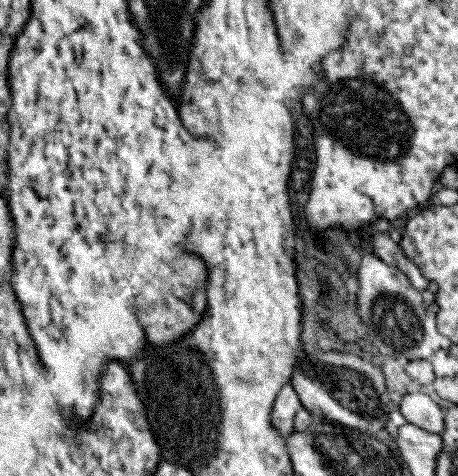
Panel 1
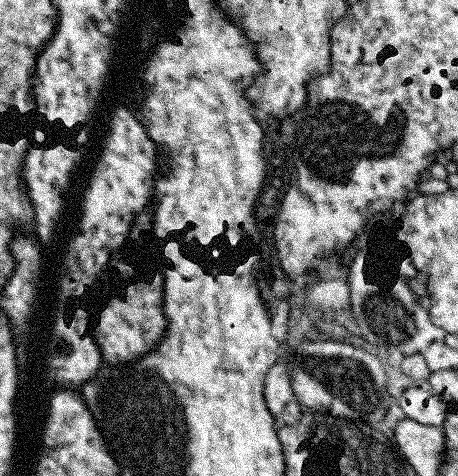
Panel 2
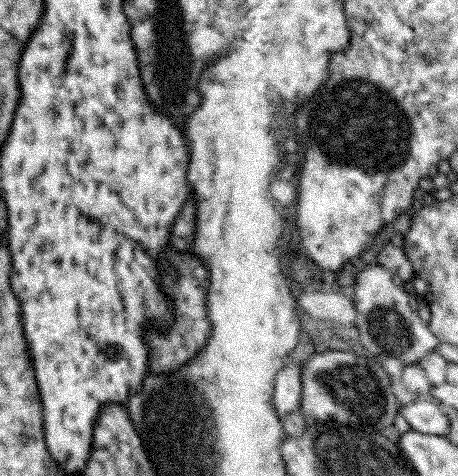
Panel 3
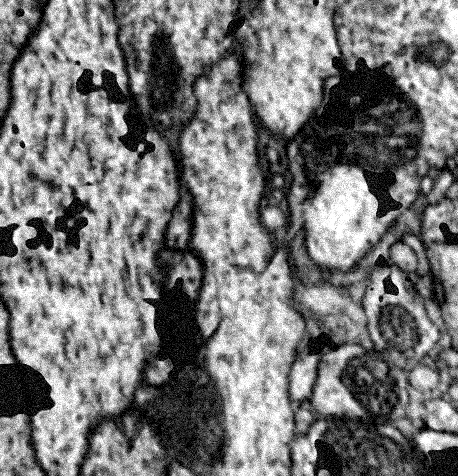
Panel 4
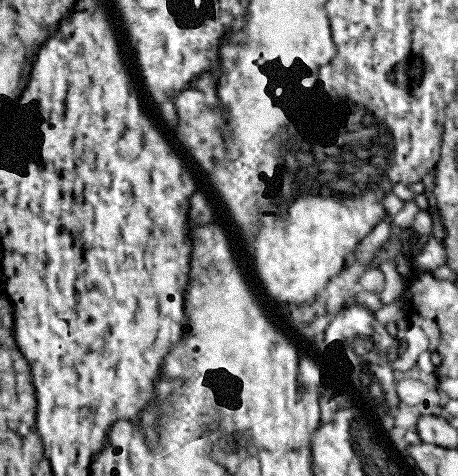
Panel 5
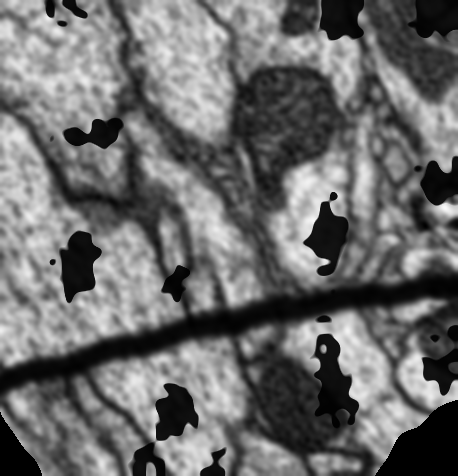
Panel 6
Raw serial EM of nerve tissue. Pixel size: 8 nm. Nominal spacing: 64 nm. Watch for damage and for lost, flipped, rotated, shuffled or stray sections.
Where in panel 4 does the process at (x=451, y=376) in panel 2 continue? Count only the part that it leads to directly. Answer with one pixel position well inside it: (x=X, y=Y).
(x=457, y=392)

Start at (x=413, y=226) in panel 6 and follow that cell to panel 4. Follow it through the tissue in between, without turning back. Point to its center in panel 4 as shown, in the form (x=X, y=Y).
(x=405, y=259)

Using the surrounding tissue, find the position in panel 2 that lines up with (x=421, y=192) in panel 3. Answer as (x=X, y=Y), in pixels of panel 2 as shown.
(x=415, y=183)

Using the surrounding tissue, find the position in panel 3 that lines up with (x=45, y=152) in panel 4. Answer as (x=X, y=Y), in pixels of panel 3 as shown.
(x=53, y=147)

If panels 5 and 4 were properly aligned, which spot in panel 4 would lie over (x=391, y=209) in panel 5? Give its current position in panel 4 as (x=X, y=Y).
(x=421, y=187)

